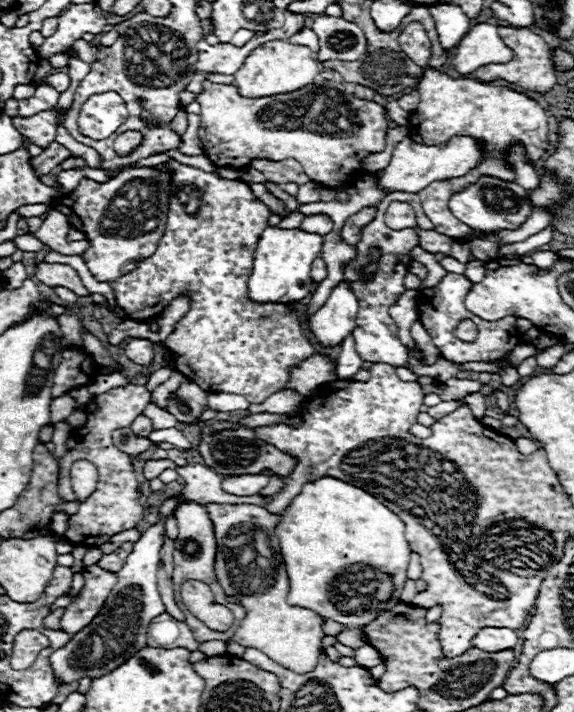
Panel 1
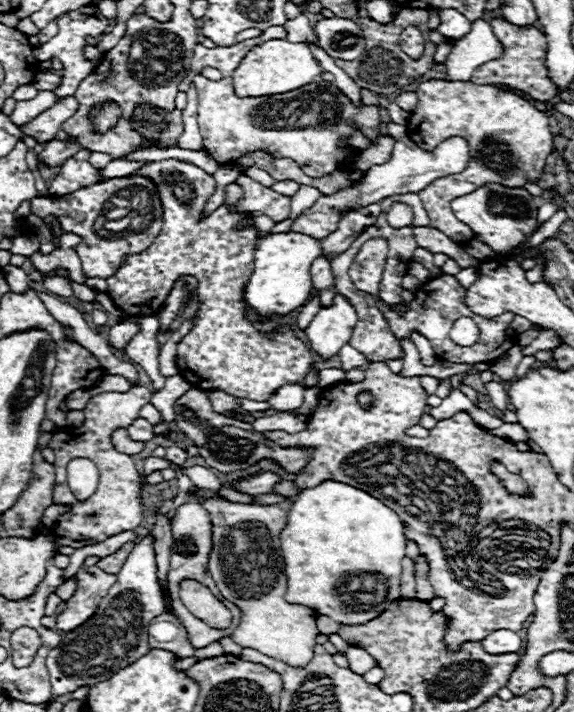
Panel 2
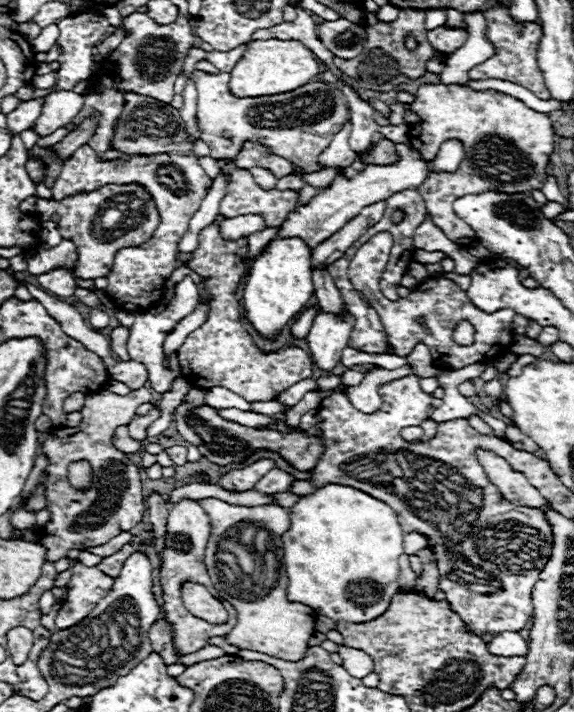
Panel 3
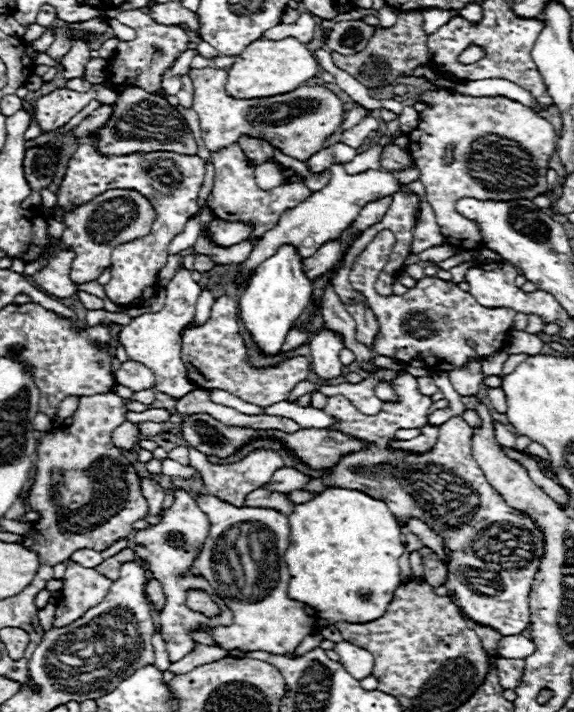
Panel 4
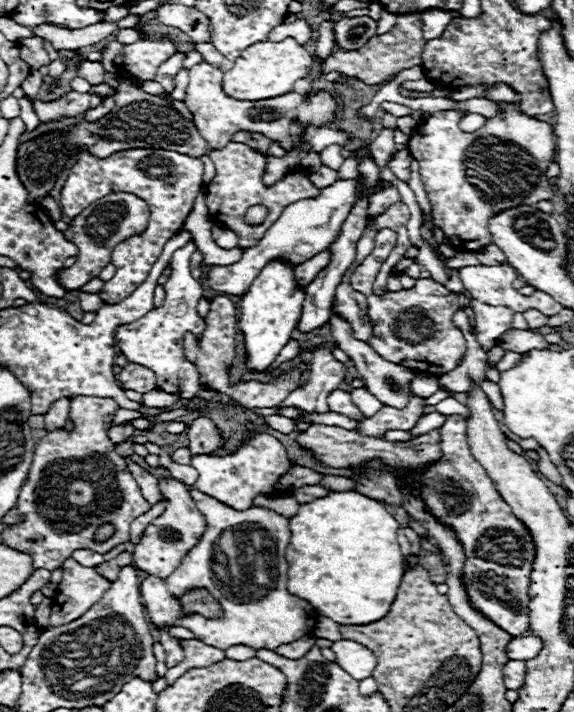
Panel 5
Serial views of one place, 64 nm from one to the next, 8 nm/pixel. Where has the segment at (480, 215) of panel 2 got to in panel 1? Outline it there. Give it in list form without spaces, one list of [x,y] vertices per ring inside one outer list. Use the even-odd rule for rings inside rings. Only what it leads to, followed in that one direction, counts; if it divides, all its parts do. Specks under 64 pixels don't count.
[[[480,178],[480,182],[476,182],[468,190],[454,194],[448,206],[460,222],[468,224],[474,232],[484,234],[492,234],[498,230],[516,230],[534,212],[534,206],[528,198],[528,190],[524,190],[514,182],[500,182],[496,178]]]

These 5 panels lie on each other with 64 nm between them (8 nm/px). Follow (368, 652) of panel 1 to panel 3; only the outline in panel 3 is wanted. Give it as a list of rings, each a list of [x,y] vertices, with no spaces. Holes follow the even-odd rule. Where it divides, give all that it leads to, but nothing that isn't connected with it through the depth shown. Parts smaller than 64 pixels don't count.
[[[338,646],[338,654],[342,656],[344,668],[356,678],[364,678],[366,674],[370,674],[374,670],[372,658],[364,650],[350,648],[350,646]]]

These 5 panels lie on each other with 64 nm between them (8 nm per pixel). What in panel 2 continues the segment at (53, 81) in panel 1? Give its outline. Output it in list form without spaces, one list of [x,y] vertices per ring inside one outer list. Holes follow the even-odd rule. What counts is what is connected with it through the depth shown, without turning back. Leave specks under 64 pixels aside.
[[[46,72],[46,74],[36,74],[36,78],[32,80],[32,84],[36,86],[36,90],[54,90],[60,84],[60,76]]]

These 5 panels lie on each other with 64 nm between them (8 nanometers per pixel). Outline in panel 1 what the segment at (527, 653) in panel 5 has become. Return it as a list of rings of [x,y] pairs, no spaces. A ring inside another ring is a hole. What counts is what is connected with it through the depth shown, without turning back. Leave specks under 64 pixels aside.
[[[484,628],[474,640],[472,646],[484,650],[484,652],[498,652],[514,648],[518,642],[518,636],[510,628]]]

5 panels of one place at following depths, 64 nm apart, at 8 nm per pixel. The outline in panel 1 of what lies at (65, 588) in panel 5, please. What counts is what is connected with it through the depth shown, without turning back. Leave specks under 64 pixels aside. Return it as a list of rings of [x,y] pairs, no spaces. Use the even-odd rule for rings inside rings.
[[[96,564],[84,566],[82,576],[84,576],[84,588],[66,606],[66,612],[60,618],[60,630],[68,634],[76,634],[76,630],[82,630],[84,626],[88,626],[88,622],[92,622],[92,618],[100,612],[104,598],[118,582],[114,572],[106,572]]]

